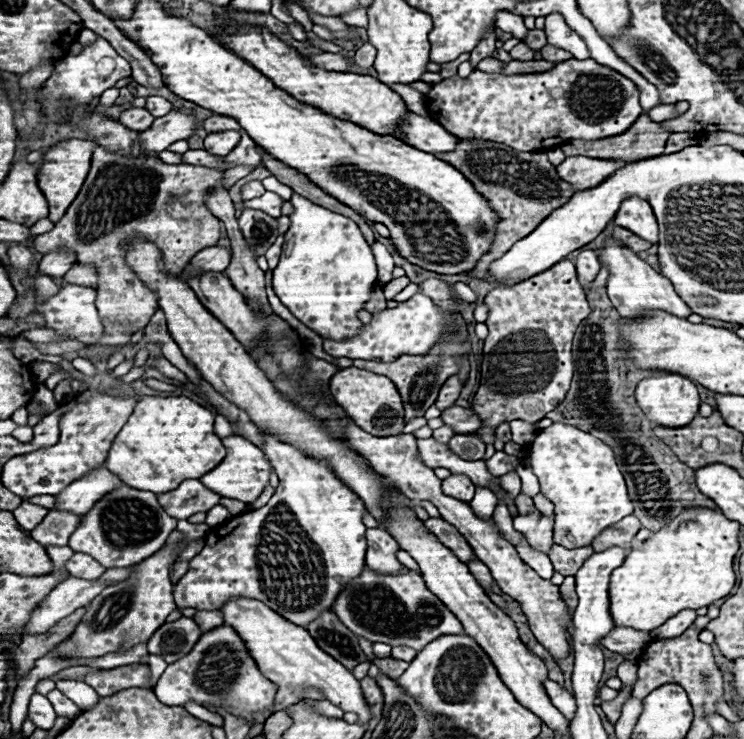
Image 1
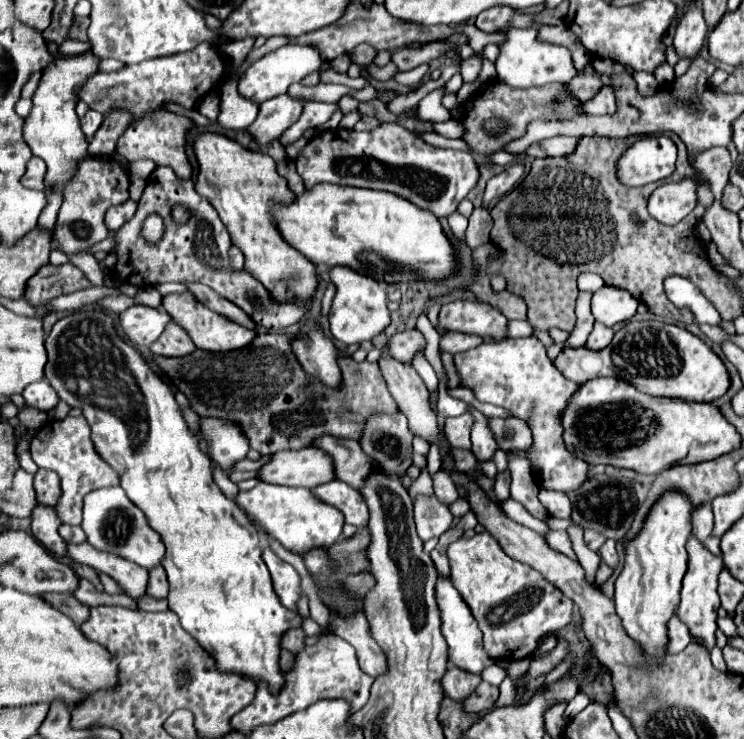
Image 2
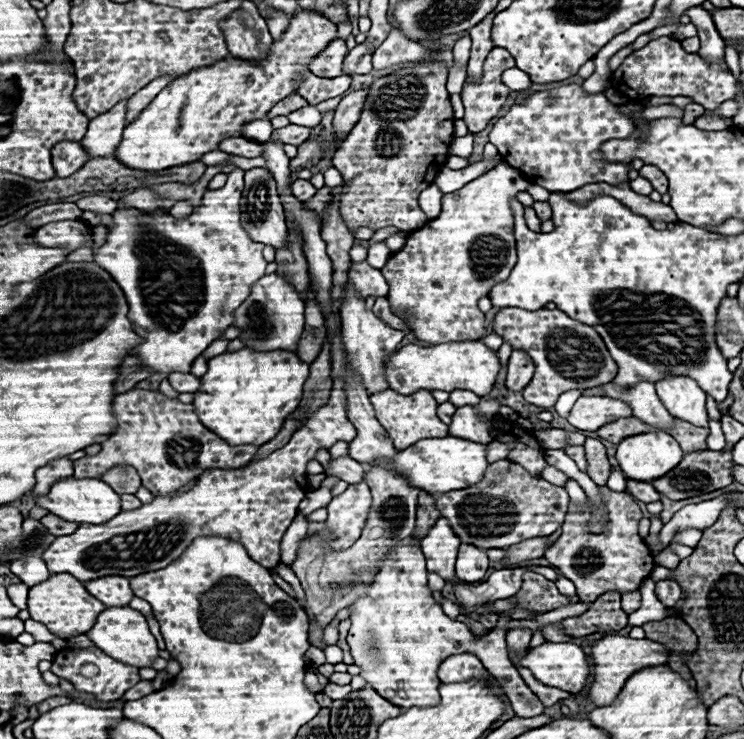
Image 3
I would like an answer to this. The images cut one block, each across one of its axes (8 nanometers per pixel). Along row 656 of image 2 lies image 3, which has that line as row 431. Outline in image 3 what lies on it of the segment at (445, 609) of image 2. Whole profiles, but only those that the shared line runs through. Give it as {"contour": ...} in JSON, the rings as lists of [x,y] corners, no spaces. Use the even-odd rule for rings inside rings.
{"contour":[[[480,400],[476,406],[462,406],[452,416],[450,434],[452,436],[468,436],[468,440],[476,440],[480,444],[490,444],[494,436],[490,434],[490,416],[498,414],[498,400]]]}

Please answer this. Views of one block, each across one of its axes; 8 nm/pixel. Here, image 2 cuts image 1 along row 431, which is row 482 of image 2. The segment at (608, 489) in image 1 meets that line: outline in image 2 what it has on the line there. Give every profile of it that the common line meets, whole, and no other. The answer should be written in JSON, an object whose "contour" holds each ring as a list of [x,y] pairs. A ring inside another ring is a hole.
{"contour":[[[508,338],[498,344],[480,344],[472,350],[454,354],[454,366],[460,376],[460,386],[470,388],[483,403],[510,410],[515,417],[524,418],[534,434],[534,444],[528,450],[536,464],[538,480],[552,490],[570,492],[588,478],[588,464],[570,456],[562,440],[560,414],[572,398],[578,384],[560,376],[546,356],[544,344],[536,338]]]}

